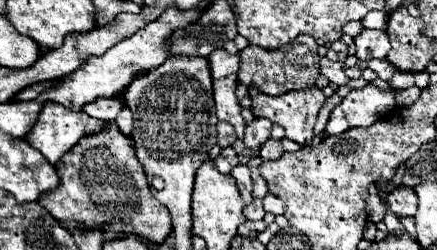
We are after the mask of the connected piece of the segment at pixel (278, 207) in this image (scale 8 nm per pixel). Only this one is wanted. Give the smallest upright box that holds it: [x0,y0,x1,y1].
[263,194,285,216]

